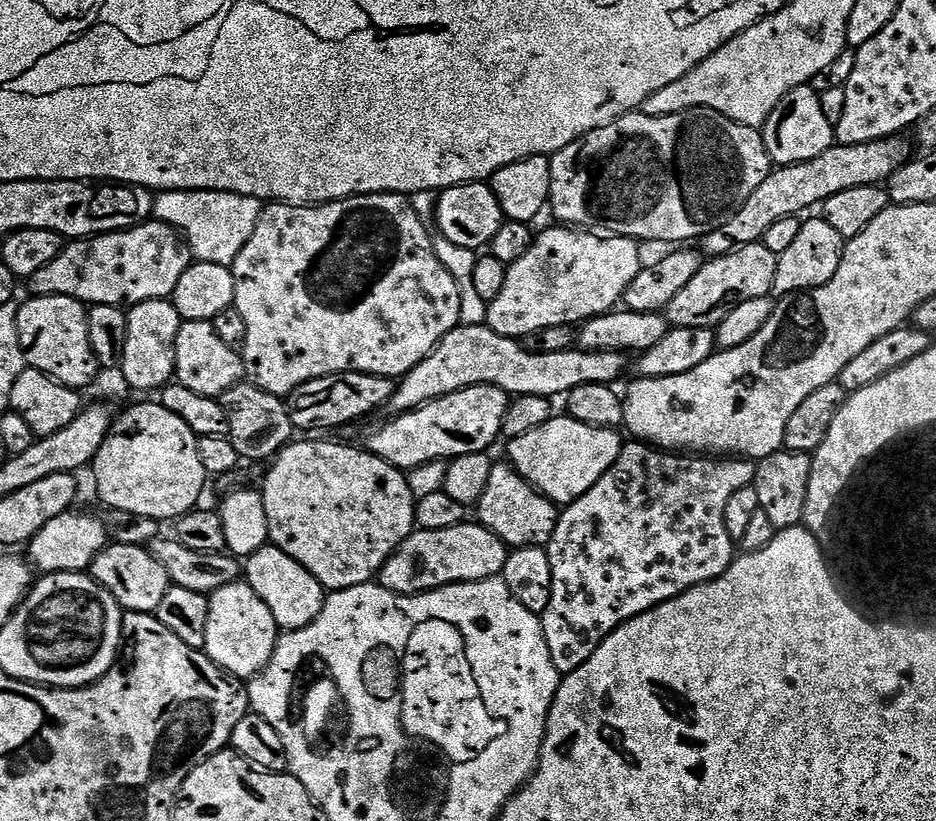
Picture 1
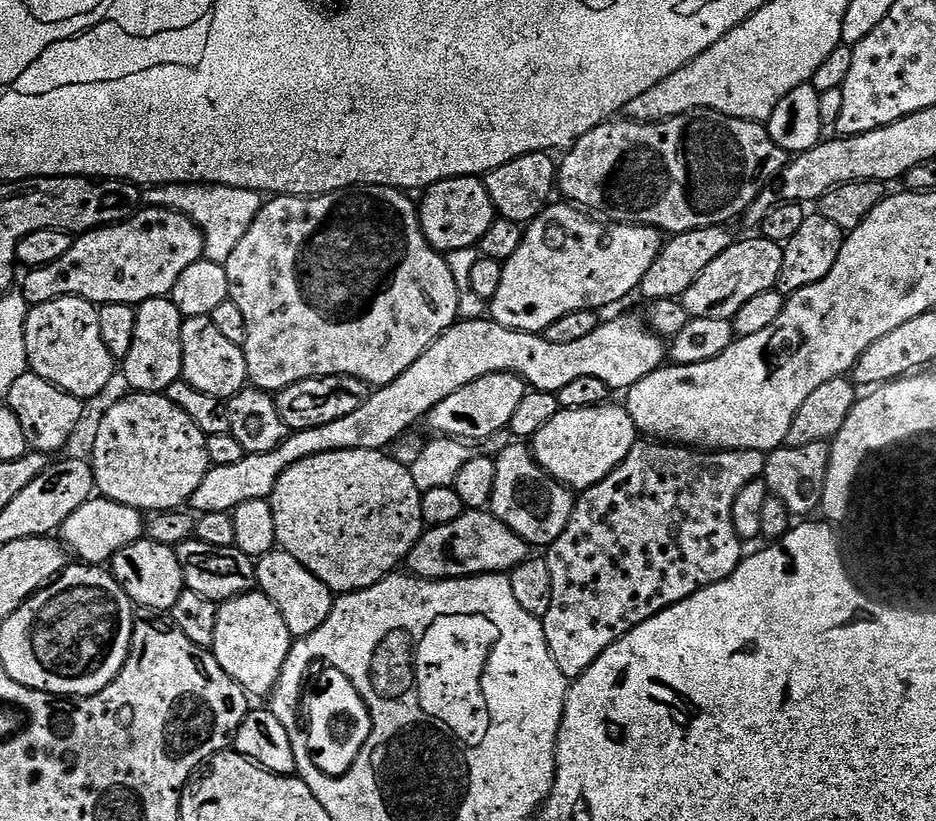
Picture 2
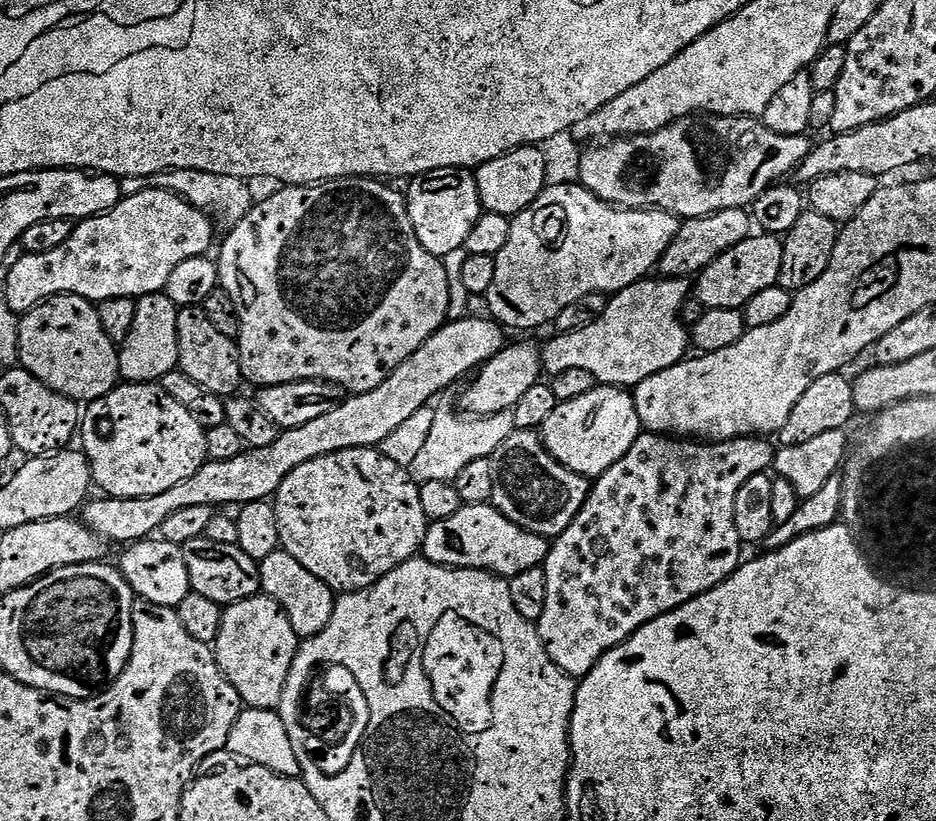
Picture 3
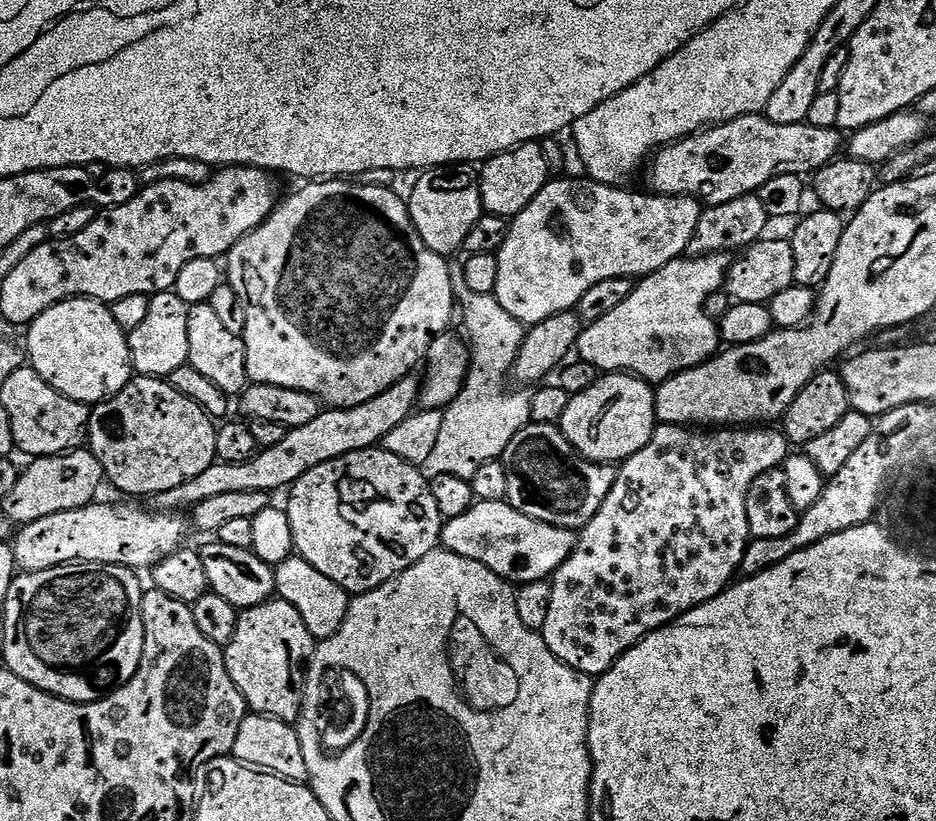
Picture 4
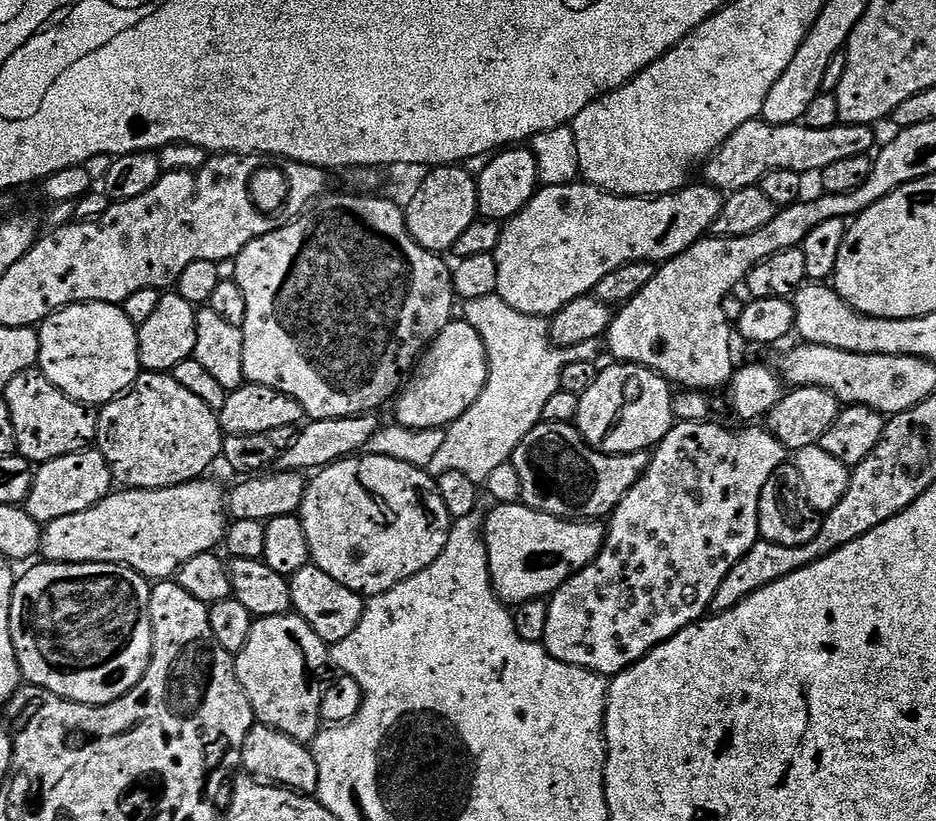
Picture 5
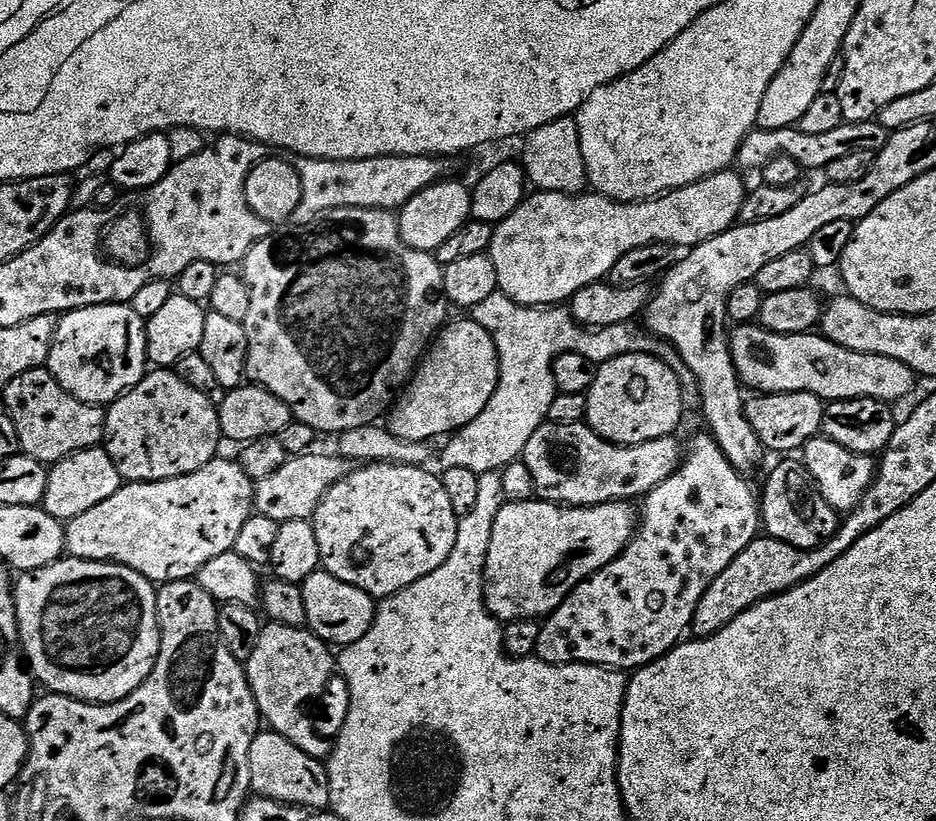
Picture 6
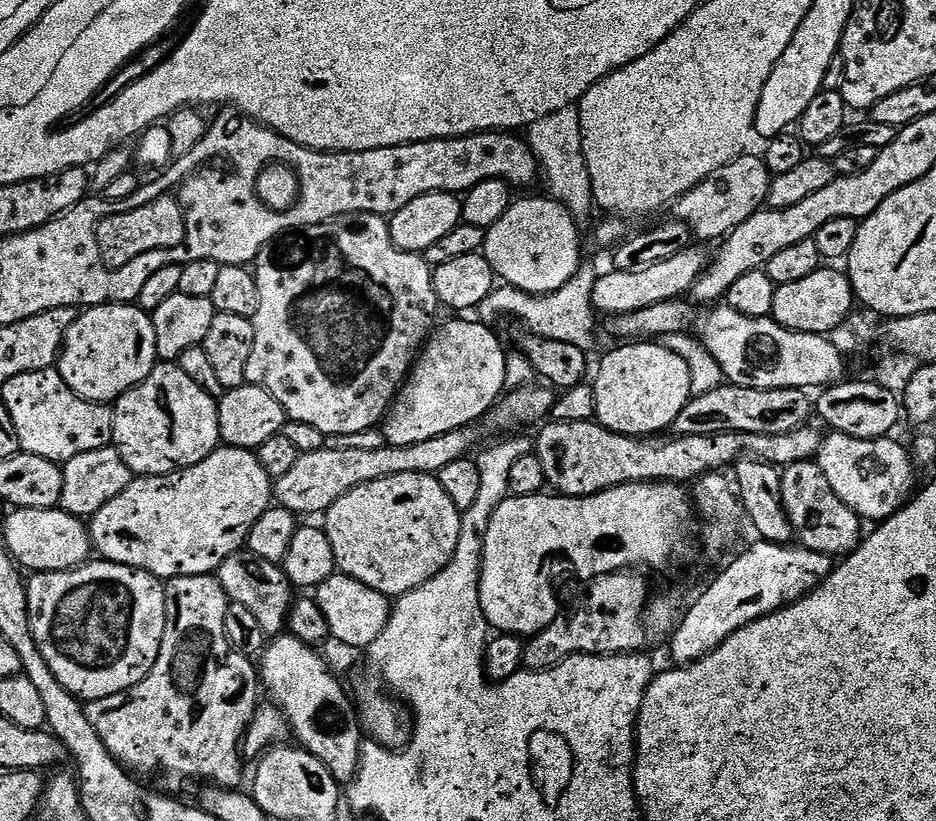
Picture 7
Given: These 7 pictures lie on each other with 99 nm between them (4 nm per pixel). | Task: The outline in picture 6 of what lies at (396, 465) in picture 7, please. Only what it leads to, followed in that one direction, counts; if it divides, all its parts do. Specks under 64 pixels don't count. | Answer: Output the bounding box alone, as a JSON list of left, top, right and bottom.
[252,450,350,524]

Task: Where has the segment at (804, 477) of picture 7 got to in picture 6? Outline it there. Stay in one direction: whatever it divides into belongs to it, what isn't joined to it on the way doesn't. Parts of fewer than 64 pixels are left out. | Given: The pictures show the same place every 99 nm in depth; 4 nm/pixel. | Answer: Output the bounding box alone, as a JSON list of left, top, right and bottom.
[759,458,841,548]

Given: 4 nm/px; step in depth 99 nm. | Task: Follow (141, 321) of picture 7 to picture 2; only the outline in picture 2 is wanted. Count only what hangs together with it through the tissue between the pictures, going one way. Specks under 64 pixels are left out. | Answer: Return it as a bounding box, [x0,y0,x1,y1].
[26,296,117,402]

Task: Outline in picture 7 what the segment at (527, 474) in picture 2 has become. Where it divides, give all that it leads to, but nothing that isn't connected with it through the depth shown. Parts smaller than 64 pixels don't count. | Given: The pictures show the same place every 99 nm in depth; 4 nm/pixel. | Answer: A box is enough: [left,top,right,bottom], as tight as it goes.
[534,420,822,496]

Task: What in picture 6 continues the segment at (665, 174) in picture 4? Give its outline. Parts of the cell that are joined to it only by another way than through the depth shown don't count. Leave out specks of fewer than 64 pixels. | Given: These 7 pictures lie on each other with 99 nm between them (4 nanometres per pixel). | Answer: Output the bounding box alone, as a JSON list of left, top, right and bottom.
[736,119,889,170]

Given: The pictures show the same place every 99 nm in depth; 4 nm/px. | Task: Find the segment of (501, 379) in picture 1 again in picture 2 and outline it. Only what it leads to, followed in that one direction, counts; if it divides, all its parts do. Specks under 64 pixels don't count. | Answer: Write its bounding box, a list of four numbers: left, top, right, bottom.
[190,316,666,514]

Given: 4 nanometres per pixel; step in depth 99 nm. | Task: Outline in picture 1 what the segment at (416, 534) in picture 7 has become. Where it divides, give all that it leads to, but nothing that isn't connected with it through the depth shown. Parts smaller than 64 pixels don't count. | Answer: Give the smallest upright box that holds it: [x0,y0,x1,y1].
[262,438,416,592]

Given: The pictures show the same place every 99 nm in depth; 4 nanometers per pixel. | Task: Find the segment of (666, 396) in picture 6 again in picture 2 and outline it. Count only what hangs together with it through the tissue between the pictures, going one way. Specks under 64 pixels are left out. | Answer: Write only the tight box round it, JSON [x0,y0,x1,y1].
[530,402,638,490]

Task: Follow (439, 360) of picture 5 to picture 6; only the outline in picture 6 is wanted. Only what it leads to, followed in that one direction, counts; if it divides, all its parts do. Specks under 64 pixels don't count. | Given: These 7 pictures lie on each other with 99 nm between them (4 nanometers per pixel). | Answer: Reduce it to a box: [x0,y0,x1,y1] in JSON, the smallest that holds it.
[386,318,500,442]

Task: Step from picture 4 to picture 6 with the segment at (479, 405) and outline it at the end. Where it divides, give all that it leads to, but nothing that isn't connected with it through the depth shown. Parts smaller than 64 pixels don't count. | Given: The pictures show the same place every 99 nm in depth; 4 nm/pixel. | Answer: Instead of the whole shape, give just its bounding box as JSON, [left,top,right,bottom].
[440,290,702,473]

